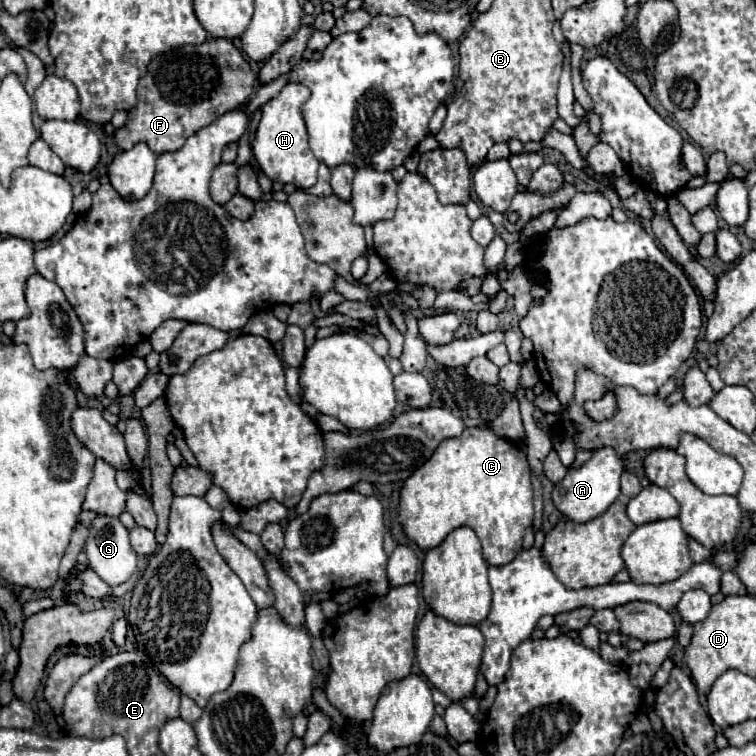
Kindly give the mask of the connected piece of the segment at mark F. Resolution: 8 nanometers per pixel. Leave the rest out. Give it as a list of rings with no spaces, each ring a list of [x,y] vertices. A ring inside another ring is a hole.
[[[207,38],[203,44],[185,44],[181,48],[175,48],[171,52],[165,52],[161,56],[155,56],[149,66],[147,74],[139,80],[137,86],[137,106],[129,110],[129,120],[125,126],[117,128],[113,134],[113,142],[119,150],[131,150],[137,142],[145,142],[155,154],[175,152],[185,144],[185,134],[191,136],[199,128],[211,124],[219,116],[227,114],[229,110],[241,106],[247,102],[255,86],[255,76],[245,62],[243,54],[233,46],[231,40],[225,38]]]

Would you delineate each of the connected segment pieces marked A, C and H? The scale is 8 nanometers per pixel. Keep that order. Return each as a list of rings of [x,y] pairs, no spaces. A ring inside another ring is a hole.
[[[613,448],[597,450],[583,466],[571,468],[567,476],[555,484],[551,500],[555,508],[573,522],[589,522],[601,516],[619,496],[619,476],[623,472],[623,460],[617,458]]]
[[[465,428],[463,436],[443,440],[433,456],[405,480],[397,522],[421,550],[431,550],[451,530],[469,526],[479,536],[489,566],[509,564],[521,550],[525,530],[533,524],[533,484],[521,446],[483,428]]]
[[[299,82],[285,84],[283,90],[263,106],[255,140],[251,144],[257,166],[267,178],[271,178],[273,182],[277,180],[281,184],[293,184],[303,190],[317,182],[317,168],[319,168],[319,160],[313,156],[307,144],[307,128],[301,112],[301,106],[309,100],[309,96],[311,92],[307,86]]]

